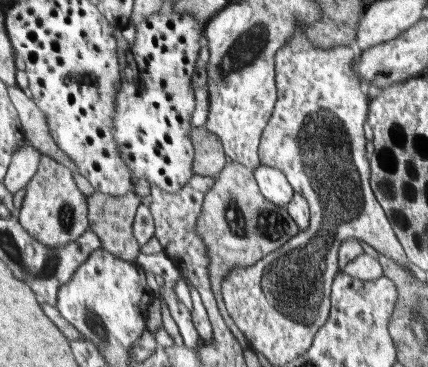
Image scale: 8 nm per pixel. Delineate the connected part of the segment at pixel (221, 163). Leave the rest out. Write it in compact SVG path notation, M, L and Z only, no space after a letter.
M204 126L193 128L191 136L196 150L193 175L215 178L227 164L221 138Z

